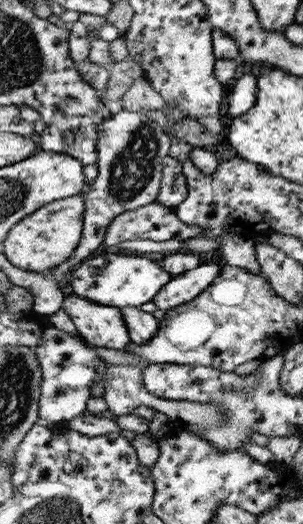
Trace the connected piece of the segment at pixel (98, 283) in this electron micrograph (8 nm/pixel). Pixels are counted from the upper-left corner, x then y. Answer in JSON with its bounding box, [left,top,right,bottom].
[69,252,172,308]

